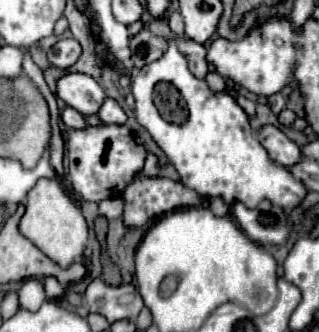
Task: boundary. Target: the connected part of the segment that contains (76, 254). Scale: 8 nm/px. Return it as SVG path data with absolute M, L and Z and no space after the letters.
M50 178L38 180L36 186L28 192L26 214L20 220L20 232L62 268L68 268L74 260L78 260L88 244L88 224L80 208L68 198L62 184Z

